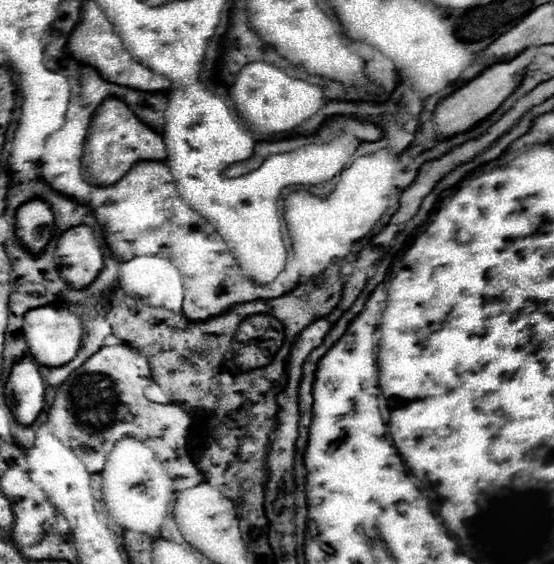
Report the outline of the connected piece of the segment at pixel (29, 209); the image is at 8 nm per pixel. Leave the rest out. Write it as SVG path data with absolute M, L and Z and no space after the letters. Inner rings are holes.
M31 200L17 210L17 238L27 252L43 252L53 232L53 212L43 200Z

